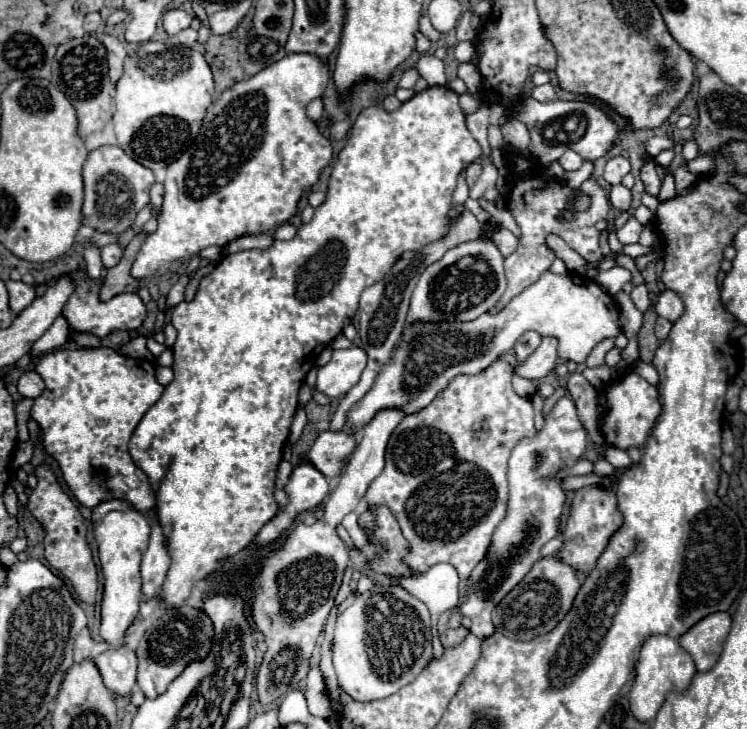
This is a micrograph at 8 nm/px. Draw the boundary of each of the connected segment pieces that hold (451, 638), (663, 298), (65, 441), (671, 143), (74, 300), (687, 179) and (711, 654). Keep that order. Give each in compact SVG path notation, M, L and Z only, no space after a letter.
M461 626L457 630L445 630L439 638L441 638L441 644L445 648L453 648L453 646L457 646L457 644L463 642L463 636L467 636L467 628Z
M665 290L665 292L659 296L659 300L657 300L657 304L655 304L655 310L657 310L657 314L659 314L661 318L667 318L669 322L675 322L675 320L681 318L685 306L683 306L681 298L679 298L675 292Z
M61 348L45 354L37 362L35 372L43 378L45 390L35 398L31 418L41 428L43 450L57 460L63 472L63 480L79 504L85 508L95 508L107 500L125 500L139 512L155 508L155 492L151 490L145 472L135 466L127 450L129 438L139 420L163 394L163 386L155 380L153 364L147 360L121 356L115 352L115 348Z
M655 136L649 142L645 142L645 150L651 152L651 156L657 156L663 150L675 148L675 140L671 136Z
M79 270L77 272L77 288L71 294L69 302L65 304L65 308L63 308L63 316L67 318L71 330L89 332L89 334L95 334L95 336L103 338L103 336L109 336L115 330L129 330L129 332L137 330L143 324L143 320L145 320L145 304L141 302L137 292L119 294L119 296L111 298L109 302L101 302L97 292L99 292L99 282L89 280L87 272Z
M683 162L679 168L671 170L669 166L663 168L663 172L669 172L673 178L675 178L675 188L677 188L677 194L687 194L695 188L697 184L697 176L693 176L689 170L687 170L687 164Z
M715 612L679 638L679 646L691 654L697 672L709 672L715 666L729 628L731 616L727 612Z

